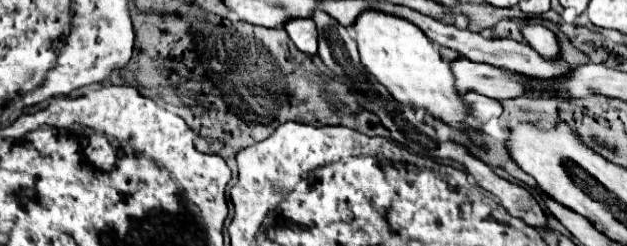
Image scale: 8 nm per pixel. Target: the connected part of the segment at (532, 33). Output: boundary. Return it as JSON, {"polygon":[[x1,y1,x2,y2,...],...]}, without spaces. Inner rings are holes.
{"polygon":[[525,25,523,27,523,37,533,49,537,49,537,53,541,53,541,57,561,57,557,39,547,27,543,27,543,25]]}

